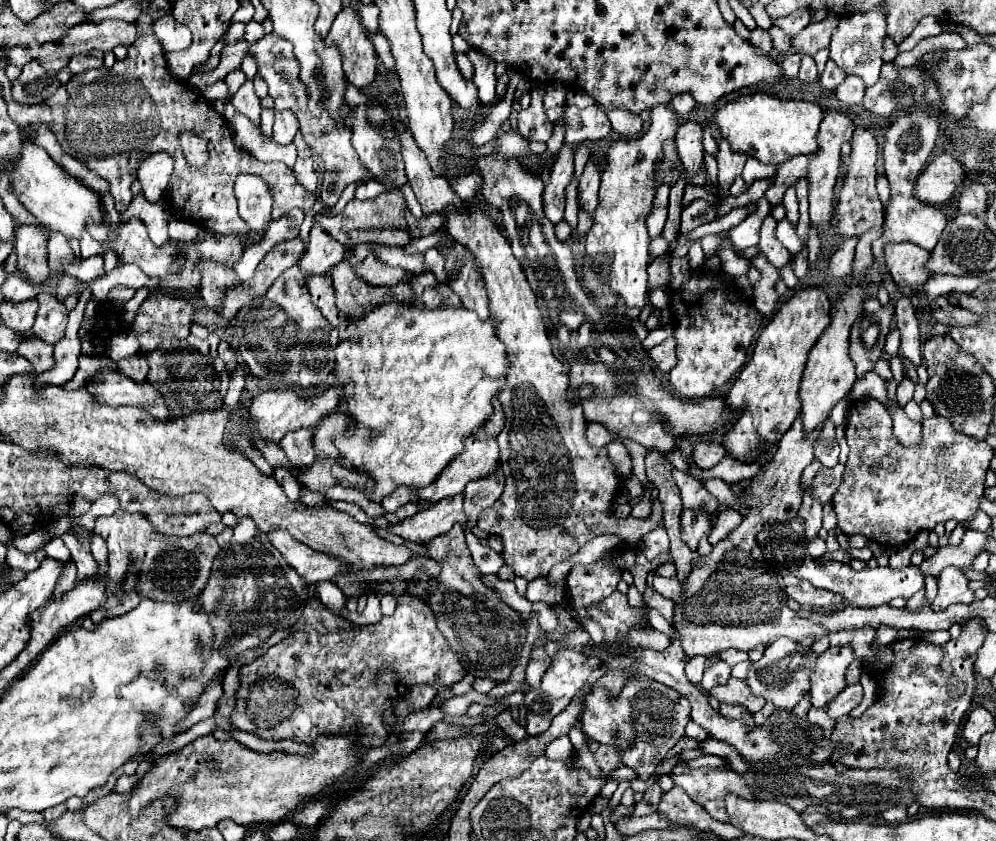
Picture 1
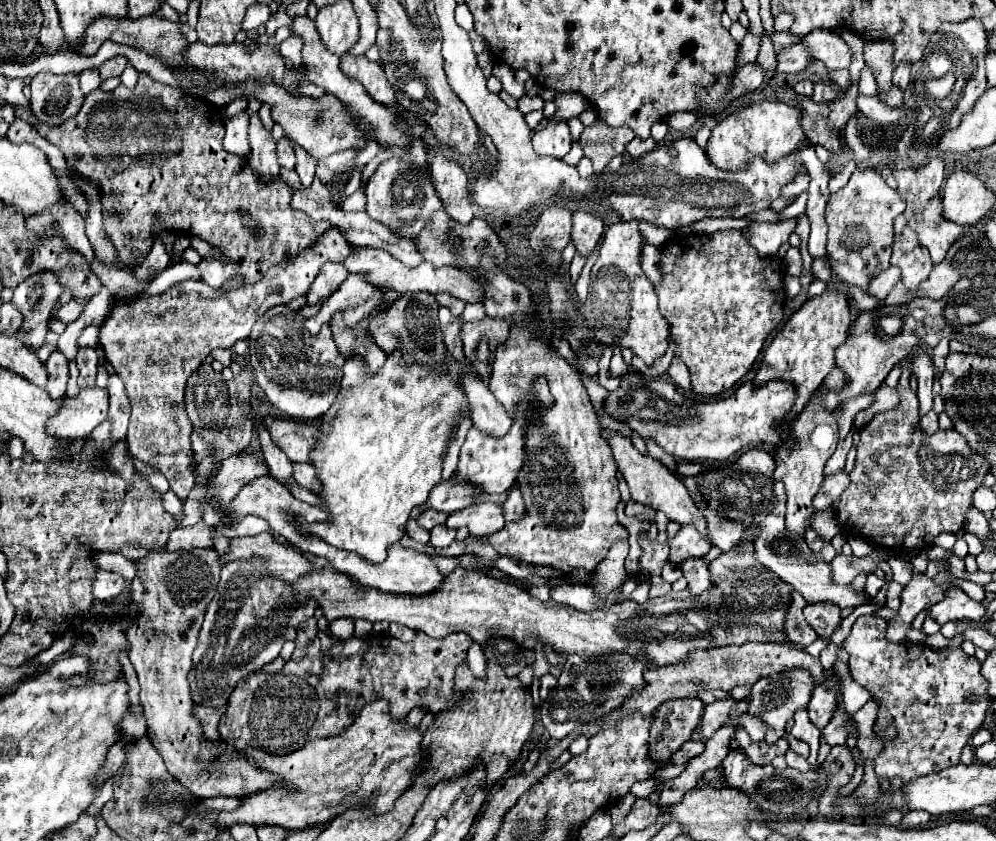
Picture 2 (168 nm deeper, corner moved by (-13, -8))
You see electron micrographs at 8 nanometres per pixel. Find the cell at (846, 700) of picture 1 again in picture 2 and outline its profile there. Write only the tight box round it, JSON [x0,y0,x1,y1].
[821,710,849,746]

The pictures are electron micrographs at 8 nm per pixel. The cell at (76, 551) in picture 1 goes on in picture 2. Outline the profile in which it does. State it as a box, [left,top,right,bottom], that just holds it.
[93,570,125,600]

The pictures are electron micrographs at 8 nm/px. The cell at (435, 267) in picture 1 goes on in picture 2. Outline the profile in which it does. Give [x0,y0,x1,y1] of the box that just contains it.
[463,302,485,322]

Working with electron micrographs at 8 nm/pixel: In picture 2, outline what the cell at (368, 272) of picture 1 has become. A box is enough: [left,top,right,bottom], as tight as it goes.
[305,274,383,334]

